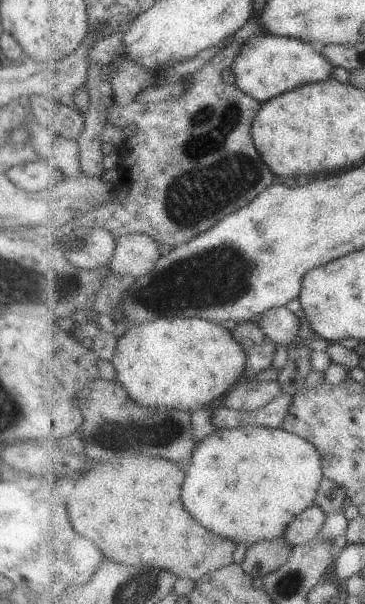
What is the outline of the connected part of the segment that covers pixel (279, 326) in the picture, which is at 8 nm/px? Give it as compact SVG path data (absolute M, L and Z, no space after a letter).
M275 307L258 319L266 335L278 345L291 345L301 330L301 316L286 307Z

